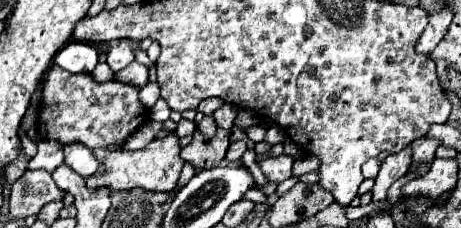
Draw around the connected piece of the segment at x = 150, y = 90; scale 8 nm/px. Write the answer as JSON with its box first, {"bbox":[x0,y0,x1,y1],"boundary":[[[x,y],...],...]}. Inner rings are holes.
{"bbox":[140,82,160,108],"boundary":[[[148,82],[142,90],[140,90],[140,102],[148,108],[154,106],[154,102],[160,98],[160,88],[156,82]]]}

